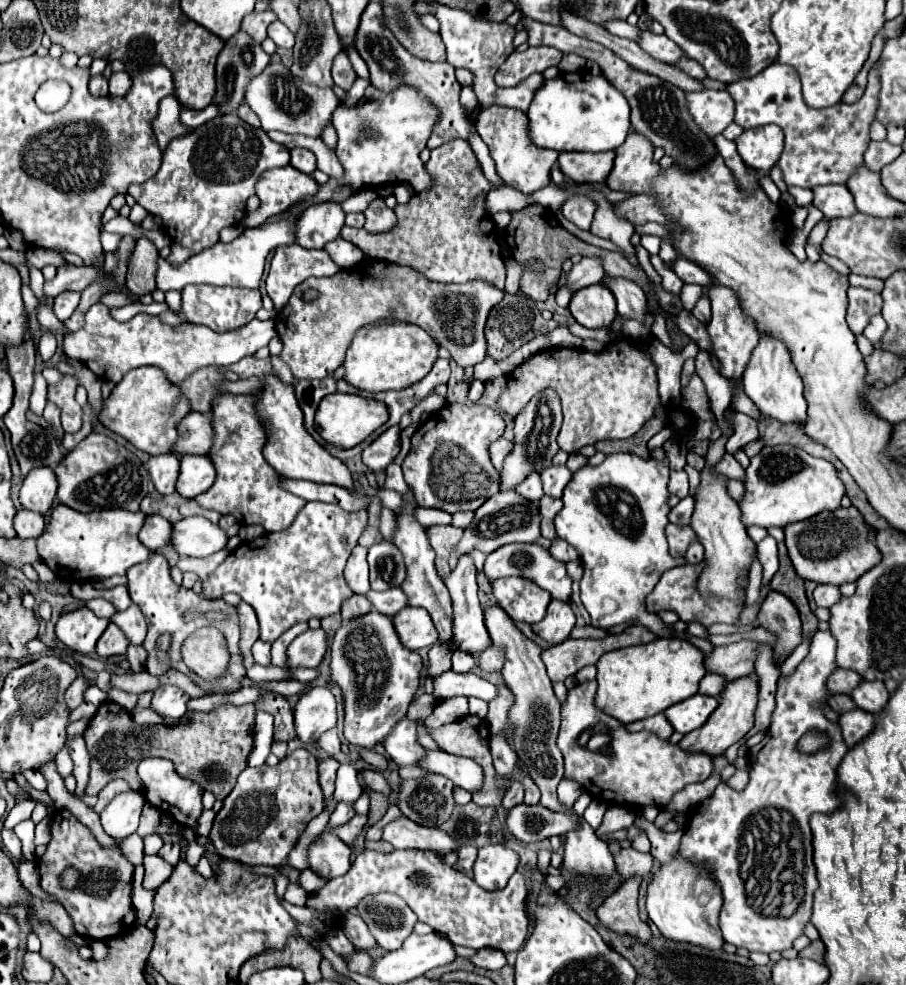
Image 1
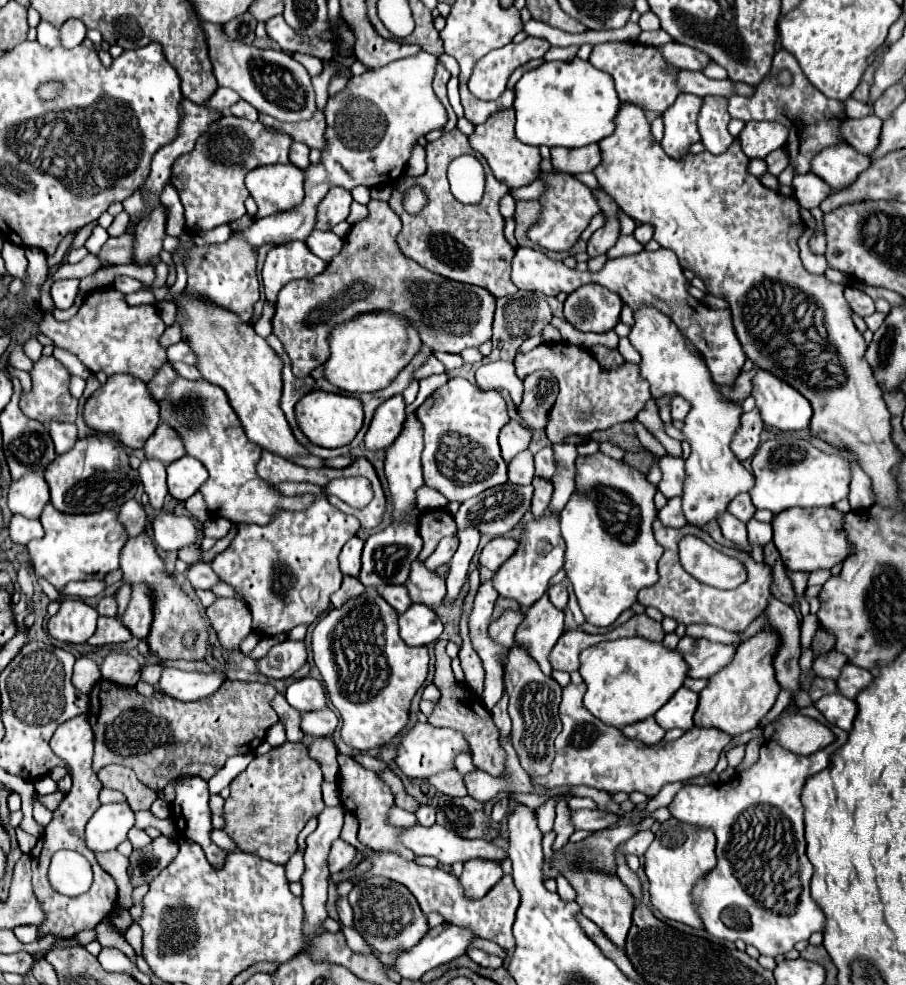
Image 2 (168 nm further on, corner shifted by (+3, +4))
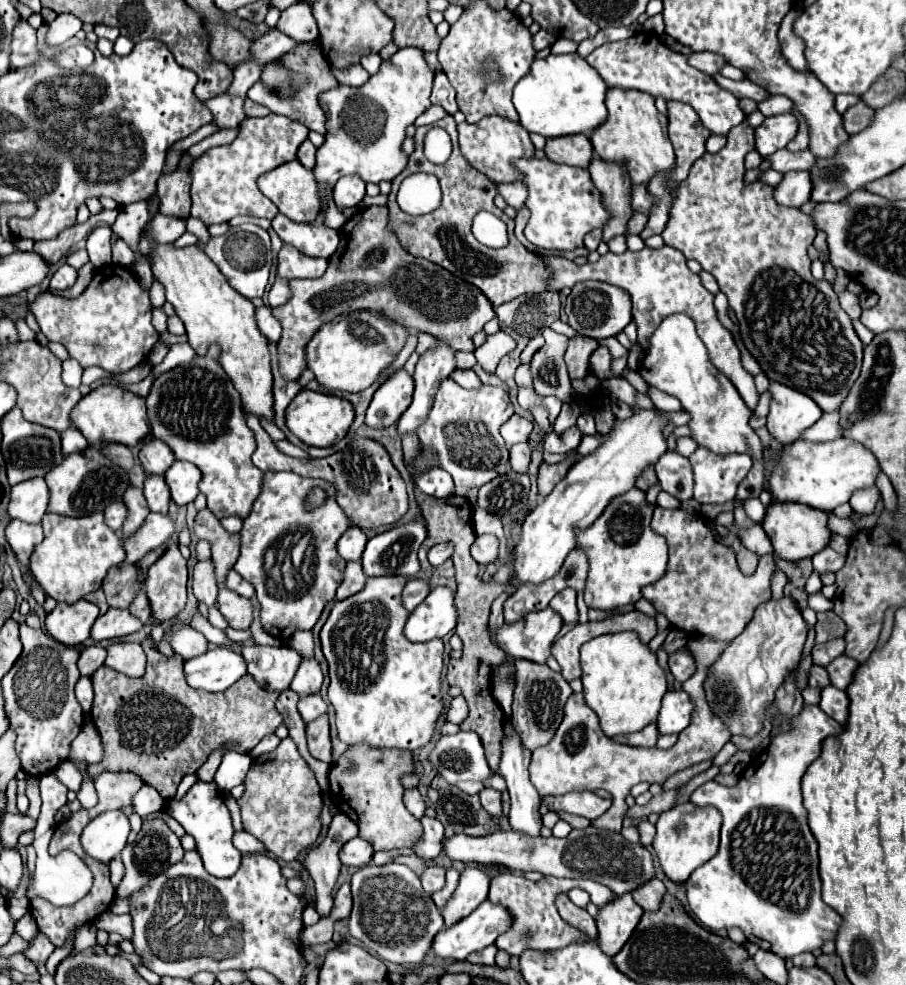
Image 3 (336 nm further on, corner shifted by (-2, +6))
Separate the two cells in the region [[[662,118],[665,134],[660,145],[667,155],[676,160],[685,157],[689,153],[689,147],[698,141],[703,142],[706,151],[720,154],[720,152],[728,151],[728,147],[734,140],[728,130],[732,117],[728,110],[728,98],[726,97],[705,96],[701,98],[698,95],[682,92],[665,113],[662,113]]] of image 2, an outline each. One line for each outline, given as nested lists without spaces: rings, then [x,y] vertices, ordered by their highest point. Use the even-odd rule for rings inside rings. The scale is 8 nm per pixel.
[[[682,92],[662,113],[665,134],[660,145],[671,158],[681,160],[689,153],[689,147],[700,141],[697,118],[701,105],[701,97]]]
[[[705,96],[698,110],[698,132],[706,151],[713,154],[728,151],[734,137],[729,133],[728,125],[732,121],[728,110],[728,98]]]

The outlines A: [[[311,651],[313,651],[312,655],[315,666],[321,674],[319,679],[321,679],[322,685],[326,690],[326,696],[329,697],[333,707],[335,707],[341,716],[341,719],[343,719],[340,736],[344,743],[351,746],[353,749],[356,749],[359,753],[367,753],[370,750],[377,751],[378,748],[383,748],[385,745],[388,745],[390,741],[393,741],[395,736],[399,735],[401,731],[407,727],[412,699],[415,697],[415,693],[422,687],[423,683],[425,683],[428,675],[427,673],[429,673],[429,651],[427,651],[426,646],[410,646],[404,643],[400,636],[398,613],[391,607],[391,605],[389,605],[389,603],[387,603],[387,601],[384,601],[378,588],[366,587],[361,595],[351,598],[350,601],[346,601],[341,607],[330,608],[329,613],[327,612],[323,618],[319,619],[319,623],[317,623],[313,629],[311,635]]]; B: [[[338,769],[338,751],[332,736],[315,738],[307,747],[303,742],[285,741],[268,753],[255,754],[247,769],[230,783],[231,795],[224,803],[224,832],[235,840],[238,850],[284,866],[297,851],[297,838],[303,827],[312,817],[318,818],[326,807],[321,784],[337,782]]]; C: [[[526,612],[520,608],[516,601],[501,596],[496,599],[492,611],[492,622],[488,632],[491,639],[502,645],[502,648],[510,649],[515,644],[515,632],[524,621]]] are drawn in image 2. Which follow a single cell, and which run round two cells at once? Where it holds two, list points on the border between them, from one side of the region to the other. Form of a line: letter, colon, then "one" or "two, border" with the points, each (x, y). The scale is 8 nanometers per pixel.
A: one
B: two, border (307, 747), (307, 752), (320, 768), (324, 781)
C: two, border (520, 609), (506, 609), (492, 620)

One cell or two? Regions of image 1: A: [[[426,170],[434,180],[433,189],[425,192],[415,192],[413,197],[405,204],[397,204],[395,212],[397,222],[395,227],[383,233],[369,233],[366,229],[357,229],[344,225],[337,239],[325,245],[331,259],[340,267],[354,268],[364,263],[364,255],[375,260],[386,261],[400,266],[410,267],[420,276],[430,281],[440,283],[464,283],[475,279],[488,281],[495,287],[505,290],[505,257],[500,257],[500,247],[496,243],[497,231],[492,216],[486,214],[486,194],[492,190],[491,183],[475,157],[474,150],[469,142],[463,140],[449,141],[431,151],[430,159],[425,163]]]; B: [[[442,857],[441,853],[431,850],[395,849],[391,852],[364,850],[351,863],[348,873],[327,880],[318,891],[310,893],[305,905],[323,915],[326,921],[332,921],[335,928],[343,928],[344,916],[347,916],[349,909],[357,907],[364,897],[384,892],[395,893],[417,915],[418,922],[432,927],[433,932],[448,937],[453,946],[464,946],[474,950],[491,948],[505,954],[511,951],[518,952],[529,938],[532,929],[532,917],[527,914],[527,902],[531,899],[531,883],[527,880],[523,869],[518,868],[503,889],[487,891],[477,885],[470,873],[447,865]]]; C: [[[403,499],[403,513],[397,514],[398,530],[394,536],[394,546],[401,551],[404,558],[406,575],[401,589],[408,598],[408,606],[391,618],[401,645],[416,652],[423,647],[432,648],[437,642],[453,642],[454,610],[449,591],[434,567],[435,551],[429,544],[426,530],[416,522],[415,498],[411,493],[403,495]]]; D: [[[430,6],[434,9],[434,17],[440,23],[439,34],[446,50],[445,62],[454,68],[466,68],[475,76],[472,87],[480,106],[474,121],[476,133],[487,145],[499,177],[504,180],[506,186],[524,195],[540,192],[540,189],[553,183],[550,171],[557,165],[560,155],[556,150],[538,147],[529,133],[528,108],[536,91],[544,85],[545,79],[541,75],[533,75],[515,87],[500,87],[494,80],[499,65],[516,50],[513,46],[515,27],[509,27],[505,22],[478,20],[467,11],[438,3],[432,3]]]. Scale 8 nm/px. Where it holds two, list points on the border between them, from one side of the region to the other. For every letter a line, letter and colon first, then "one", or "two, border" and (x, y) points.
A: two, border (338, 236), (349, 240), (365, 254)
B: one
C: two, border (408, 605), (419, 606), (426, 611), (435, 627), (439, 641)
D: two, border (480, 107), (490, 103), (497, 103), (517, 108), (527, 113)

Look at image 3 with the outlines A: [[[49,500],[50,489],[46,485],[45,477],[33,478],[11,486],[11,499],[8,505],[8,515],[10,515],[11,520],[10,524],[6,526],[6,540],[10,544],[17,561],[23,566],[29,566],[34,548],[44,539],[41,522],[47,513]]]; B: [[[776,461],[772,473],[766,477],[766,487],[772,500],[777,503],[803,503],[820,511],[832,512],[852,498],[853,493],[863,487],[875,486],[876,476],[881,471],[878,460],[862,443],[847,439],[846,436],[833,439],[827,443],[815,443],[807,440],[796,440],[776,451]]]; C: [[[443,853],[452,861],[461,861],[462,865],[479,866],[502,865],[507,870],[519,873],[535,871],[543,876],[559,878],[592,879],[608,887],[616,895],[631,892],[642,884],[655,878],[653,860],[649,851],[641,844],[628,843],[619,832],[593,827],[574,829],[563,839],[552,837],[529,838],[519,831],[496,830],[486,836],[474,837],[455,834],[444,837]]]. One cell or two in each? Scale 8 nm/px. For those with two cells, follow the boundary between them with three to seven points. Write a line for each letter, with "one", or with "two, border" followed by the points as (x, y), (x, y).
A: two, border (11, 519), (17, 518), (29, 523), (40, 524)
B: one
C: one

